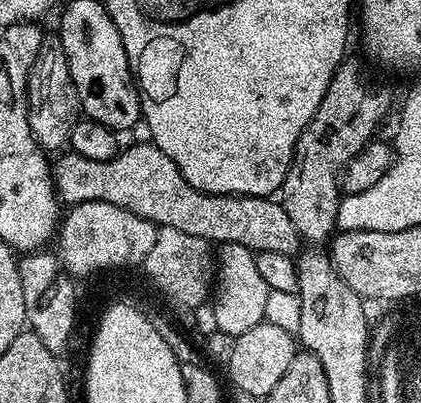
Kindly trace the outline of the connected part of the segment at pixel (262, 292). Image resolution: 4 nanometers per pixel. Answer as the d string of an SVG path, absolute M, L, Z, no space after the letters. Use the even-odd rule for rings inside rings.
M222 243L215 255L215 290L211 295L211 306L215 313L217 330L234 337L255 329L266 318L271 292L267 281L259 277L255 269L255 254L243 245Z

